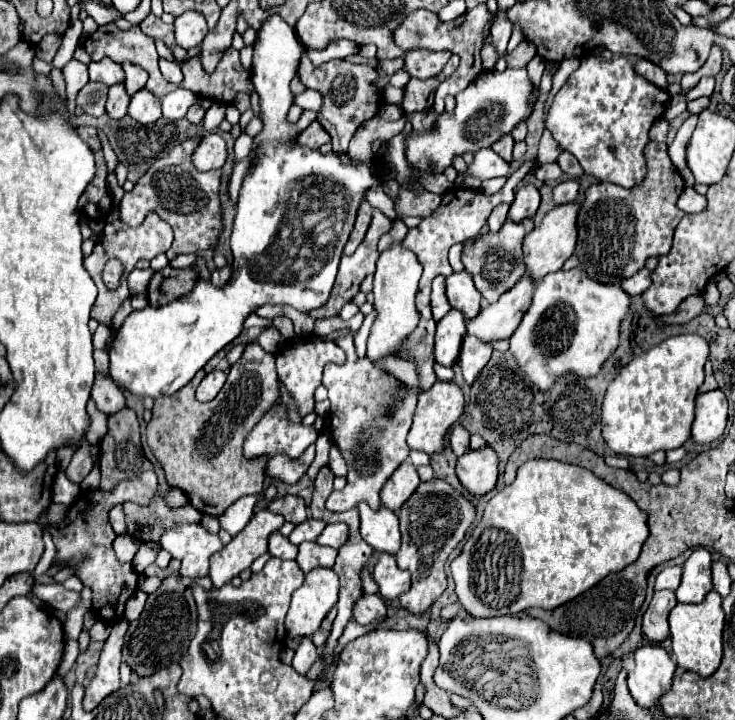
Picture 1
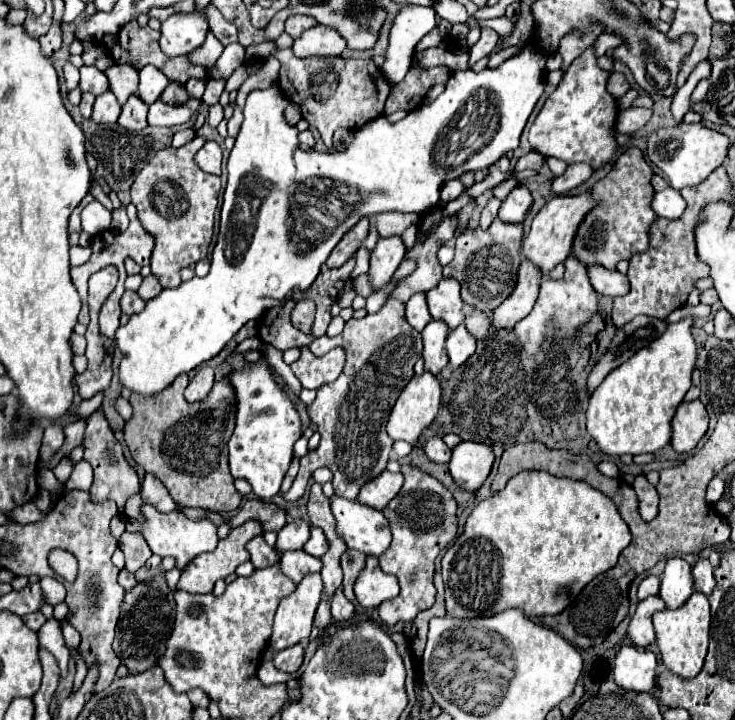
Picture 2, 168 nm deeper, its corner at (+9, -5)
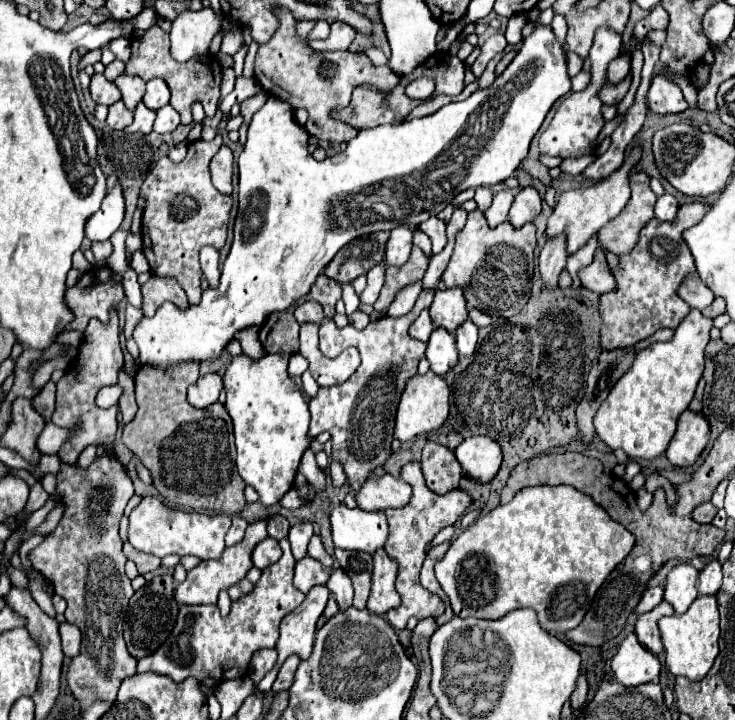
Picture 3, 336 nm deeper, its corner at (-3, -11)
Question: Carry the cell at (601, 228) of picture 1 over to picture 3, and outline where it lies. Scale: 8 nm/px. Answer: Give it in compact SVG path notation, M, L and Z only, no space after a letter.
M644 172L632 174L632 198L628 200L626 208L598 232L598 244L616 256L630 252L636 246L640 228L654 218L656 194L650 190L648 182L650 178Z

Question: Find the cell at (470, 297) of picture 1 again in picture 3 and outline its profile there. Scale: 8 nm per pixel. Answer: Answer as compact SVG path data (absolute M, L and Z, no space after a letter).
M446 288L434 294L430 304L430 318L438 328L446 328L450 334L468 318L466 300L462 296L462 288Z

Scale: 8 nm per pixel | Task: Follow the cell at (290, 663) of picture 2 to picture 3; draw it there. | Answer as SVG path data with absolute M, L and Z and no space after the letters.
M290 656L290 658L282 664L282 668L280 668L280 672L278 672L278 678L276 678L274 686L272 686L272 692L282 692L282 690L288 690L288 688L290 688L292 676L294 676L298 664L300 664L300 658L298 658L298 656Z

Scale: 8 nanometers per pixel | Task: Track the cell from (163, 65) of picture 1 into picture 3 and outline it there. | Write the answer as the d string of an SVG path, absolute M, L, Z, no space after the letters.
M152 78L150 82L146 82L146 94L144 94L142 102L150 110L158 110L160 106L166 106L170 102L170 92L168 92L168 86L164 84L164 80Z

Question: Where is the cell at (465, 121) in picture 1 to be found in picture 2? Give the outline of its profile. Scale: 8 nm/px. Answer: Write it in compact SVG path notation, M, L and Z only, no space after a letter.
M526 46L518 56L514 58L508 58L504 64L500 64L498 68L494 70L484 70L484 72L474 72L474 70L460 70L460 72L452 72L448 84L446 84L446 90L432 102L432 104L424 104L422 108L410 112L404 120L396 122L396 124L390 124L384 116L368 122L368 126L362 126L360 130L354 132L354 140L352 144L348 146L346 152L304 152L299 146L298 134L299 131L294 126L290 126L286 120L284 120L284 110L286 106L290 104L288 98L282 94L282 90L278 90L278 86L272 86L272 88L266 88L266 90L252 90L248 94L248 100L246 100L246 106L244 106L244 122L242 122L242 128L240 128L240 134L236 138L236 144L230 152L230 158L228 158L228 186L226 186L226 192L224 192L224 204L222 204L222 218L220 218L220 232L218 232L218 242L214 246L214 252L212 252L212 268L210 268L210 274L206 278L192 278L188 282L182 282L178 288L164 288L158 296L154 296L152 300L146 302L146 308L134 316L130 316L128 324L126 326L120 326L116 330L116 346L120 348L122 352L122 360L120 360L120 384L130 388L132 392L138 392L142 396L156 396L160 394L162 390L166 390L174 380L176 376L180 374L188 374L190 370L194 370L196 366L200 366L202 362L214 358L230 340L232 336L248 322L248 320L254 320L258 318L262 312L274 308L274 306L280 306L283 301L286 301L292 297L296 291L308 290L314 280L318 278L320 274L320 268L322 264L326 262L326 258L330 256L332 248L340 242L340 238L362 218L362 216L374 216L378 212L388 212L388 210L396 210L396 212L416 212L416 214L424 214L428 212L432 206L438 204L438 192L440 192L440 186L446 182L446 180L452 180L452 178L458 178L460 174L468 172L468 170L482 170L482 168L488 168L492 166L500 156L504 156L508 150L516 150L518 148L518 142L520 142L520 134L526 126L526 120L534 108L534 104L538 102L538 98L542 96L544 92L544 72L546 72L546 58L544 52L532 48L532 46Z

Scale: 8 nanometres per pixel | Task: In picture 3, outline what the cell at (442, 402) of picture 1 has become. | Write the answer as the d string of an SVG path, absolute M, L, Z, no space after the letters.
M434 372L412 376L406 382L406 388L404 388L400 402L398 402L394 438L398 438L400 442L406 442L406 440L416 438L418 434L428 434L428 432L438 430L448 416L448 406L450 406L448 398L450 398L450 388L446 386L442 376L438 376Z

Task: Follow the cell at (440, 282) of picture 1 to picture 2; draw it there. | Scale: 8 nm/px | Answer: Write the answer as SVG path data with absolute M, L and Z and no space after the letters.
M416 292L406 306L406 318L410 322L410 326L414 326L414 330L424 330L424 326L432 320L428 306L426 306L426 294L424 292Z

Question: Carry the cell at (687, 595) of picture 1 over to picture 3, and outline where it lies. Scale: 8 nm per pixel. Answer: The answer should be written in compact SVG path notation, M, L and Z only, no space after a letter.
M678 564L668 574L664 584L664 600L672 604L676 614L684 614L684 610L688 610L692 600L698 596L696 578L698 570L690 564Z

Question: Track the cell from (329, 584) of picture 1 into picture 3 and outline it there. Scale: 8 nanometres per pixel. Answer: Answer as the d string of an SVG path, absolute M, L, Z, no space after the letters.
M316 586L312 588L304 602L292 610L280 624L280 638L276 644L278 660L276 666L268 672L262 682L260 682L260 692L270 690L276 680L278 670L284 660L292 654L298 654L300 660L306 660L312 654L312 644L314 644L314 634L316 634L316 622L324 612L324 606L328 602L328 588L326 586Z

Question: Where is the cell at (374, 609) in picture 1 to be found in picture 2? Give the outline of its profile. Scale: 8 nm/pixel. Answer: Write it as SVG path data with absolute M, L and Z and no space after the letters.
M336 590L330 604L332 604L332 616L336 620L350 620L356 614L356 606L342 594L342 590Z

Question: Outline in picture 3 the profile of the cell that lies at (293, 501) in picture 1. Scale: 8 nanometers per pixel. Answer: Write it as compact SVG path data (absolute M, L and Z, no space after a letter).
M272 516L268 518L268 534L276 540L282 540L288 536L288 530L290 530L290 524L284 516Z

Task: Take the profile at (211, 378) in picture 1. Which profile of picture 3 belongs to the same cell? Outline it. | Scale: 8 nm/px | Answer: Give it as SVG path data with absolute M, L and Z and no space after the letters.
M206 374L200 376L198 382L188 388L188 402L196 408L204 408L214 404L220 392L222 392L222 378L218 374Z

